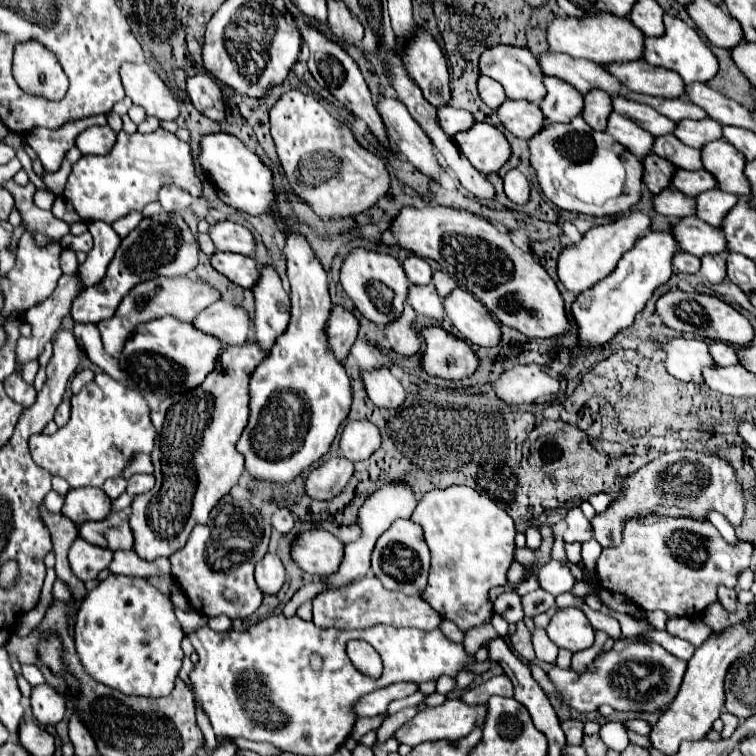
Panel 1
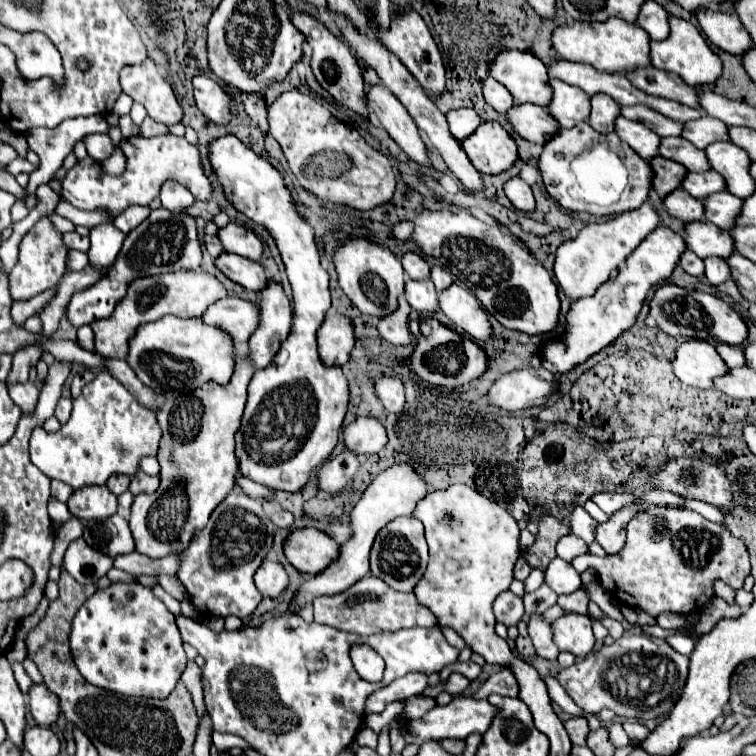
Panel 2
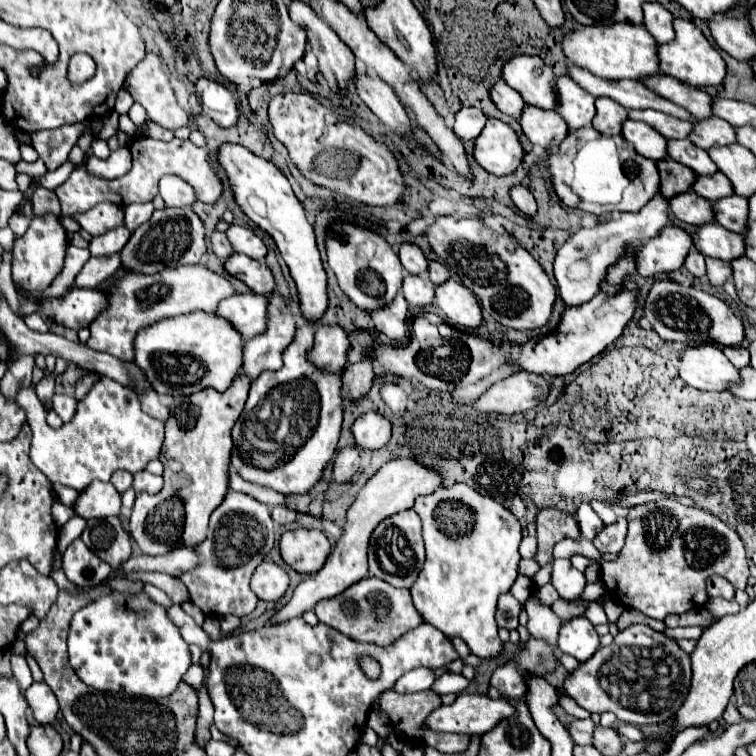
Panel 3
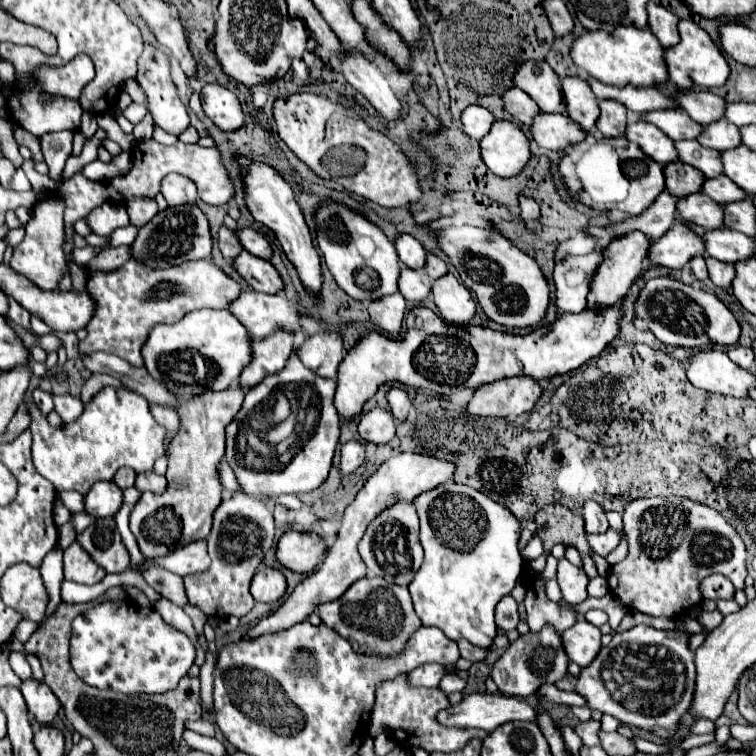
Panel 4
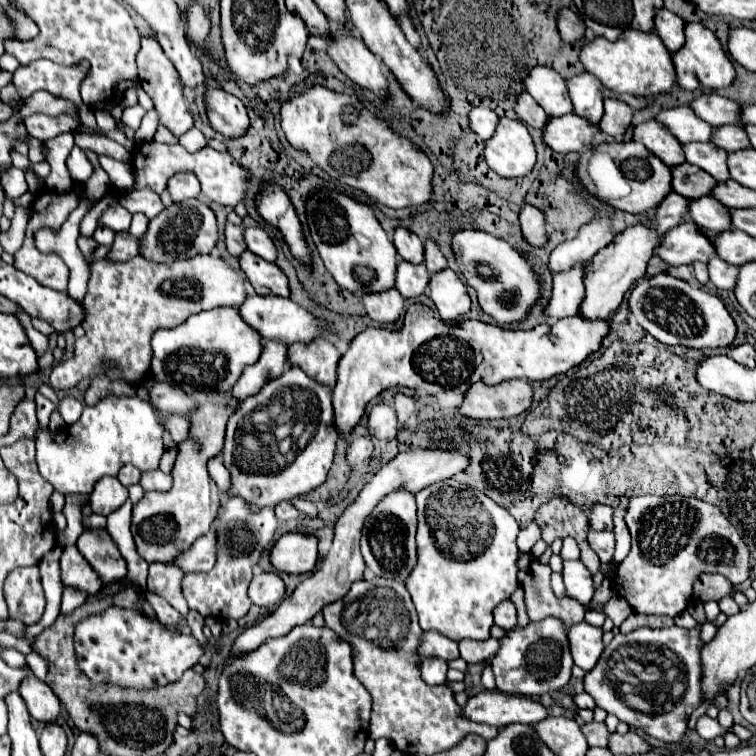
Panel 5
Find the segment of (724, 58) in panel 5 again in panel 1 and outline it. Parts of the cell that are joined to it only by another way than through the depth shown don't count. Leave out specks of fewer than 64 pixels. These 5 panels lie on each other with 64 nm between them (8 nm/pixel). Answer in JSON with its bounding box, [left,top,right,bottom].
[644,14,718,84]

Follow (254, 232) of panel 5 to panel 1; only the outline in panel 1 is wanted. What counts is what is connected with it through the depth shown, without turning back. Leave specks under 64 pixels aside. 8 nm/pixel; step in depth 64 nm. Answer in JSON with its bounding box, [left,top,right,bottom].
[210,220,256,256]

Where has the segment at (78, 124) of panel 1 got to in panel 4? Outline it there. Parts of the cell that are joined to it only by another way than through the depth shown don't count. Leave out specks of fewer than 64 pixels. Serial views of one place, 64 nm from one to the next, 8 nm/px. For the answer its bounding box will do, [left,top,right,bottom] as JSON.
[40,132,72,188]

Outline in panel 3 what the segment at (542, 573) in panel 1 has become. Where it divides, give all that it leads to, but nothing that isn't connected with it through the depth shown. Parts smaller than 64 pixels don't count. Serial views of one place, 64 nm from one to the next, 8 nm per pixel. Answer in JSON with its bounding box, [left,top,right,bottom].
[552,560,586,602]

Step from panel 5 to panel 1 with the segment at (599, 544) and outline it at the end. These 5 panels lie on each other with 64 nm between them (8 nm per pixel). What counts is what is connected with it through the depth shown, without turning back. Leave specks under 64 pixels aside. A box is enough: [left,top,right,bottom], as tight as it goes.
[592,450,744,548]

